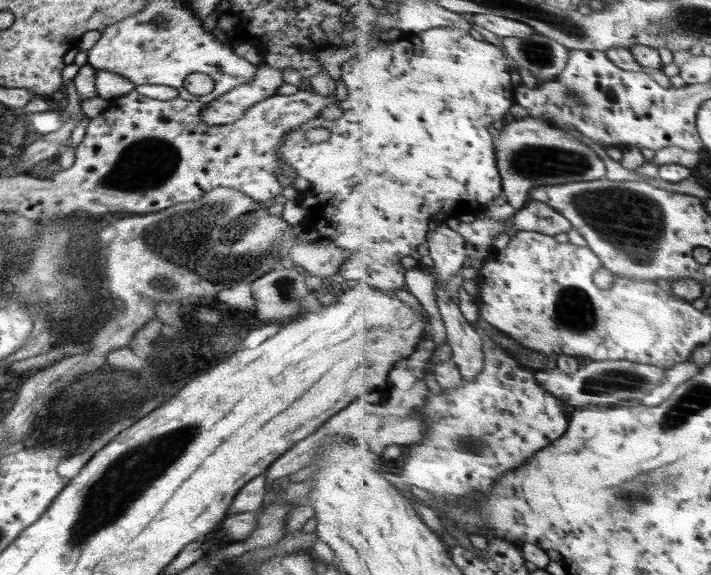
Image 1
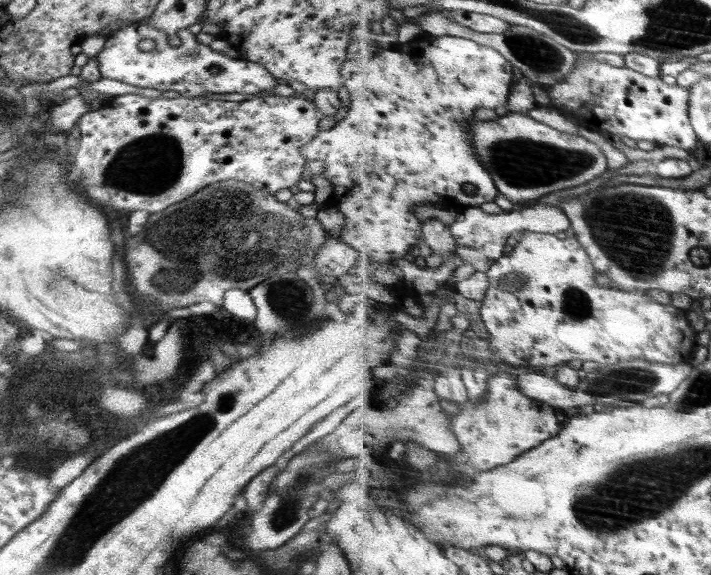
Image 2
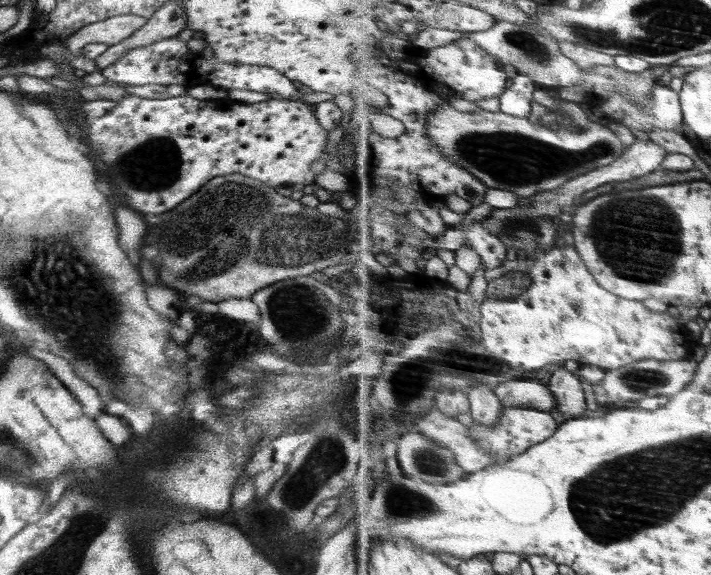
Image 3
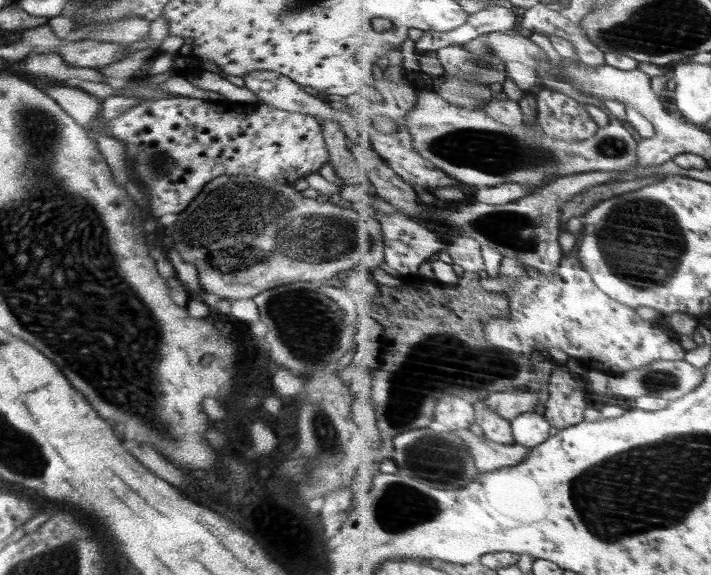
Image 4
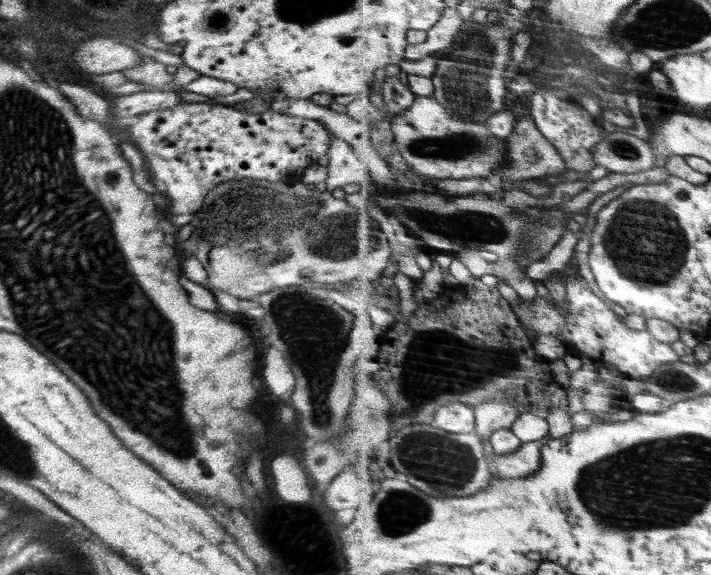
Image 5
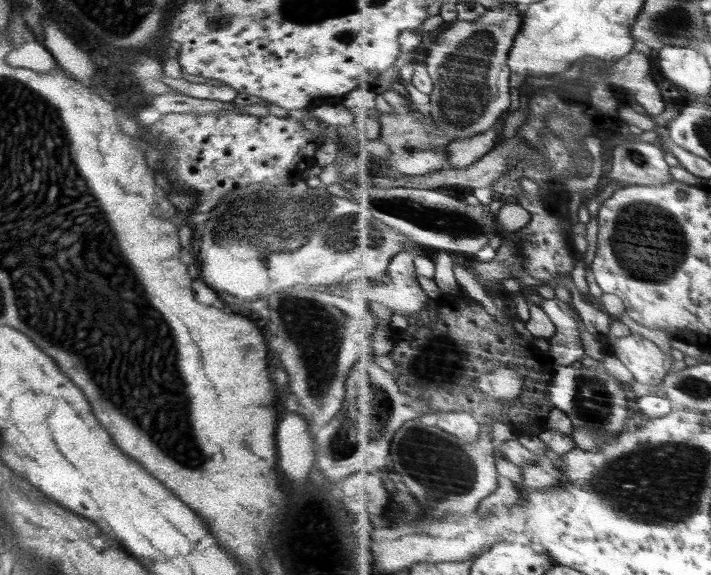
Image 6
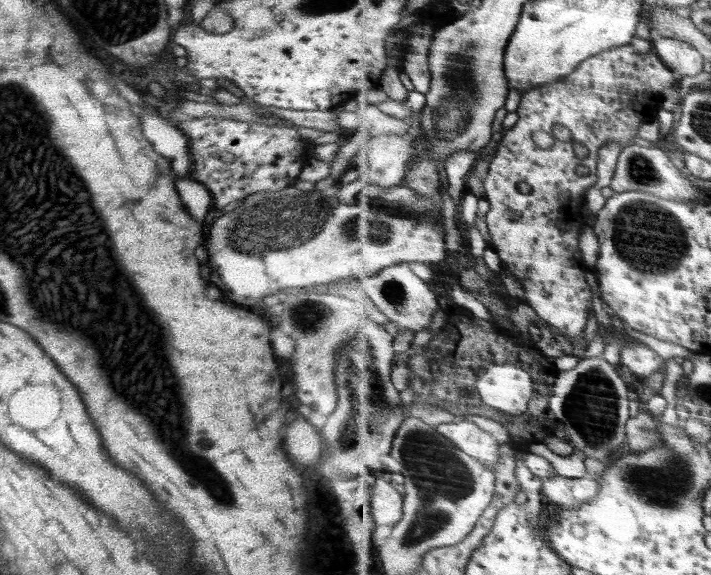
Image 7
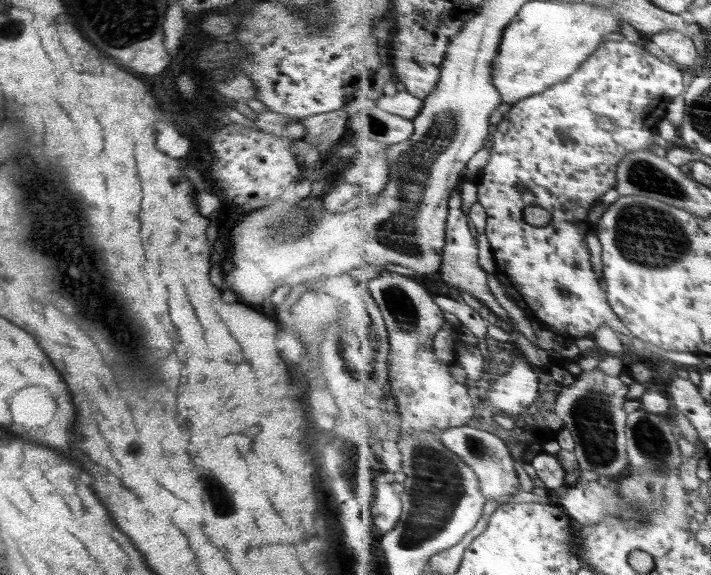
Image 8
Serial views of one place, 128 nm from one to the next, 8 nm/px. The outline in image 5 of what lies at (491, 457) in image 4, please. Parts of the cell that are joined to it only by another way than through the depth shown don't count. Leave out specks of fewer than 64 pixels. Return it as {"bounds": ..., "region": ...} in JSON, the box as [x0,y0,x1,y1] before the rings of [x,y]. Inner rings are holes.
{"bounds":[488,437,551,479],"region":[[[550,437],[539,441],[522,444],[522,448],[510,454],[497,454],[496,459],[488,460],[500,478],[526,479],[536,475],[543,463],[544,447],[551,441]]]}

